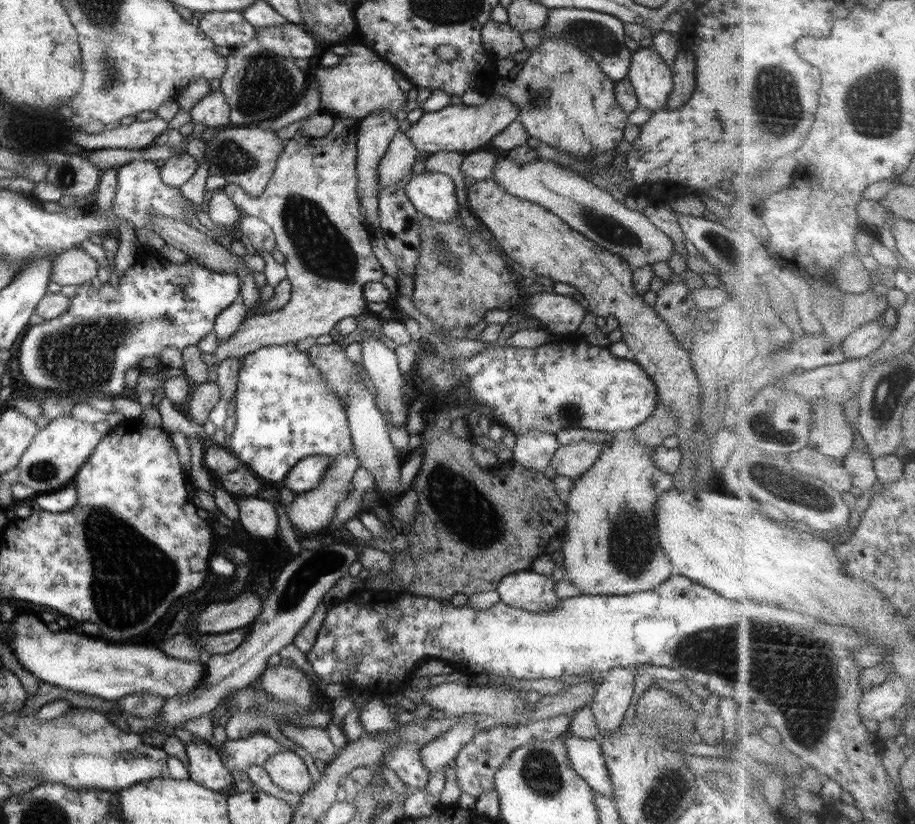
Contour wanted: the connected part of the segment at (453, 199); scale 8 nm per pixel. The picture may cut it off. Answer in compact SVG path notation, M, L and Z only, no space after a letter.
M425 171L412 174L406 184L406 197L423 215L435 221L453 221L459 217L458 204L463 199L451 176Z

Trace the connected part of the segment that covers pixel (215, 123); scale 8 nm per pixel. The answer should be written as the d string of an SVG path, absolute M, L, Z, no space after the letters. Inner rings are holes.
M210 91L189 111L191 121L206 127L226 127L230 123L230 105L222 91Z

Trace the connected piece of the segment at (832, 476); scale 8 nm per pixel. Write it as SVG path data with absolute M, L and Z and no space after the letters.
M814 448L794 452L789 459L796 472L817 476L840 492L850 492L855 486L852 473L842 466L840 460L834 460Z

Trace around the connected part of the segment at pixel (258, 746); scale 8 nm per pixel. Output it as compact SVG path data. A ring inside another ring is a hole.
M256 733L245 739L227 739L220 746L218 754L236 782L239 779L238 772L246 771L247 766L253 764L263 766L270 756L284 749L284 745L270 735Z

